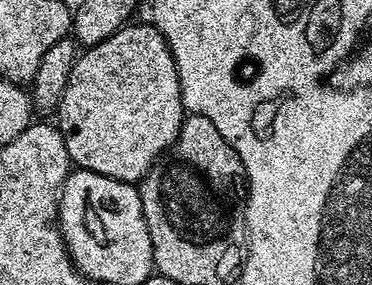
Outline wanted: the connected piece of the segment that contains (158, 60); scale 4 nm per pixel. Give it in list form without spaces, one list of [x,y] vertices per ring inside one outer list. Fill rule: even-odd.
[[[128,23],[113,35],[109,35],[109,39],[84,48],[73,63],[73,71],[69,71],[69,83],[65,83],[65,95],[61,95],[61,103],[57,110],[57,118],[59,117],[57,128],[60,135],[65,139],[65,151],[69,151],[72,166],[84,169],[87,165],[95,165],[95,121],[183,121],[185,110],[181,99],[181,83],[179,82],[177,67],[175,66],[173,55],[169,51],[167,40],[163,38],[161,31],[156,29],[154,25],[150,23],[144,23],[144,25],[135,24]]]

